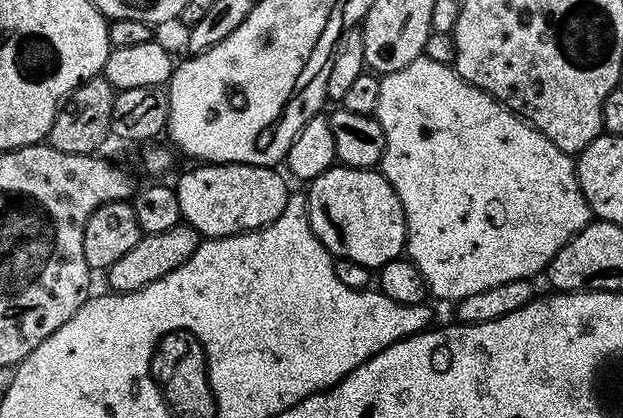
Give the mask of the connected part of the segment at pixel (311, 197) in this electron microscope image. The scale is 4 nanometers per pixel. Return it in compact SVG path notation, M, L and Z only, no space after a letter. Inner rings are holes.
M336 164L334 167L324 171L319 177L314 177L306 190L307 217L311 221L311 230L317 235L317 239L326 247L336 258L344 257L347 261L356 261L359 265L368 265L371 271L378 270L379 266L389 263L393 258L400 256L404 252L407 243L407 220L401 207L401 199L393 191L391 184L383 177L382 172L375 169L348 169L346 165Z

